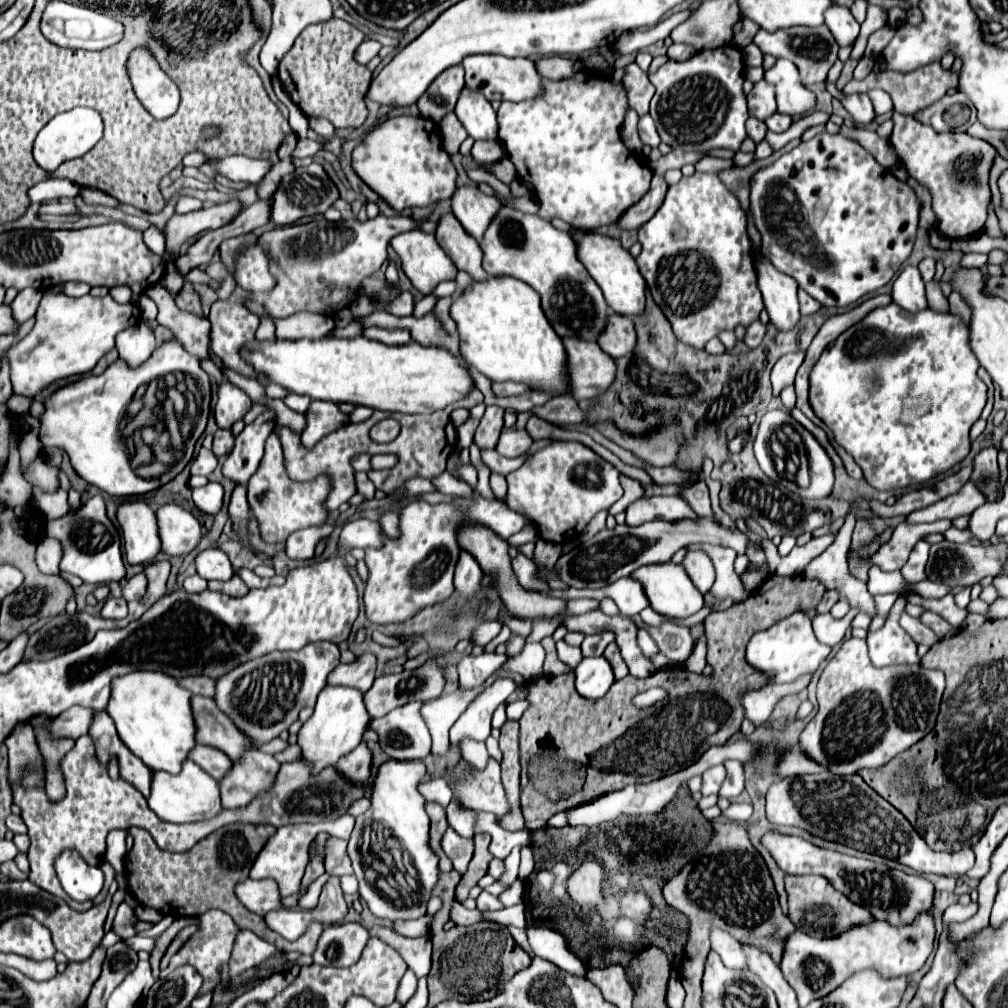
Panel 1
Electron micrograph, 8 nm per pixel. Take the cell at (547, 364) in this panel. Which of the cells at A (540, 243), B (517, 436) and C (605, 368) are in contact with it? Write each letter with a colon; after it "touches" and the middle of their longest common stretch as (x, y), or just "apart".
A: touches (538, 296)
B: apart
C: touches (568, 365)

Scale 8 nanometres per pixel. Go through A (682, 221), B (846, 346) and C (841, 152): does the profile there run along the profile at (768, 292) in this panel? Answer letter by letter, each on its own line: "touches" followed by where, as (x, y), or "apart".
A: touches (759, 287)
B: apart
C: touches (782, 271)

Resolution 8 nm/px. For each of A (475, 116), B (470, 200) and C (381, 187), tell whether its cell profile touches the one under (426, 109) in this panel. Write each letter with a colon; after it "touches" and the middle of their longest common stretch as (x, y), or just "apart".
A: touches (457, 98)
B: apart
C: touches (428, 119)

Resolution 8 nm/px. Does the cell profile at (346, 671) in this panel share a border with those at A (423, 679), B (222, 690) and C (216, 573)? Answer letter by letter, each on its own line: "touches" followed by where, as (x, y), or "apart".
A: touches (372, 685)
B: touches (331, 672)
C: apart

